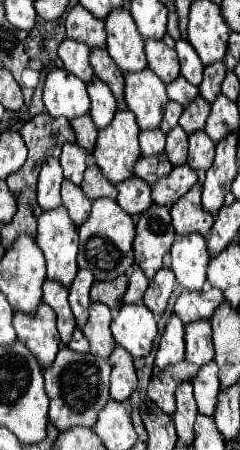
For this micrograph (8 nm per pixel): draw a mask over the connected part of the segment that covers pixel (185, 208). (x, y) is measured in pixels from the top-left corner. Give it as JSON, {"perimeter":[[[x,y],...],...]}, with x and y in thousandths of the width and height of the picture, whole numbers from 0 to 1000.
{"perimeter":[[[808,409],[750,444],[733,444],[708,462],[717,476],[717,498],[742,520],[792,520],[792,516],[833,516],[858,524],[875,502],[892,498],[892,480],[867,476],[842,453],[833,453],[833,431],[842,431],[842,409]]]}

